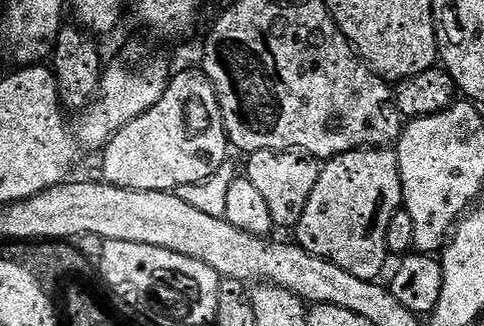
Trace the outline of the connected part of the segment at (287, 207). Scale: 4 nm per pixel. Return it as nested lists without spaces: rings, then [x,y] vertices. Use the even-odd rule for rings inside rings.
[[[296,149],[253,151],[250,156],[243,175],[251,181],[251,185],[255,185],[255,189],[259,189],[263,201],[267,201],[267,209],[271,209],[274,228],[296,228],[297,222],[303,217],[303,209],[307,209],[307,201],[321,176],[322,164],[317,156]]]

